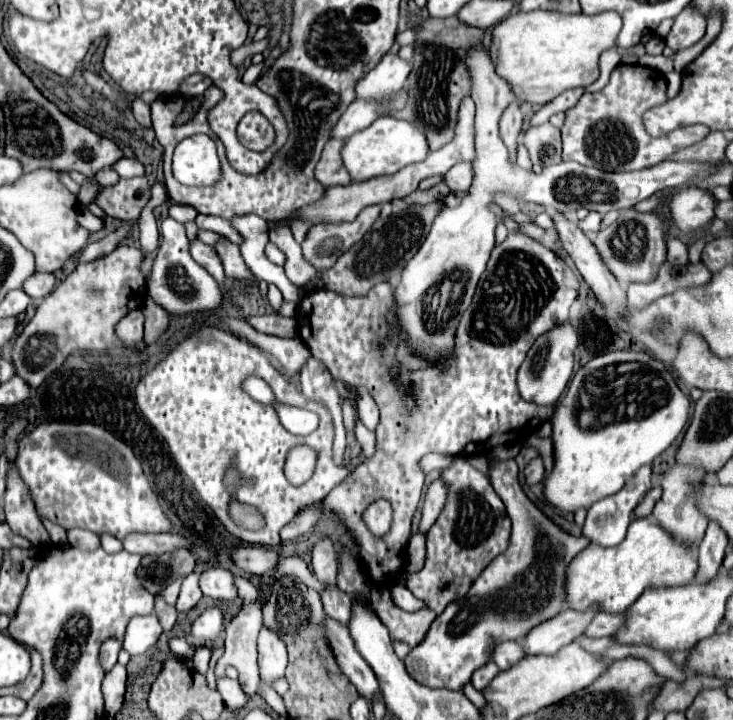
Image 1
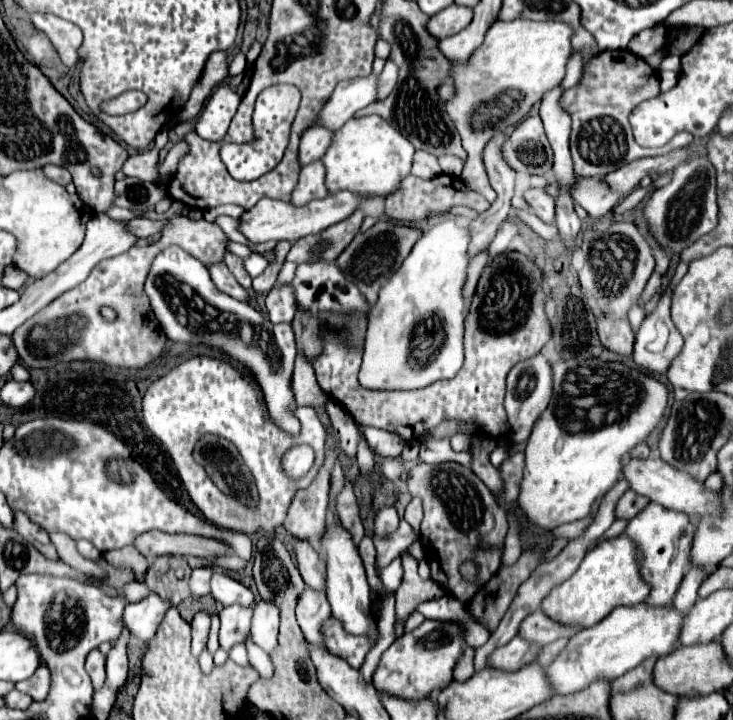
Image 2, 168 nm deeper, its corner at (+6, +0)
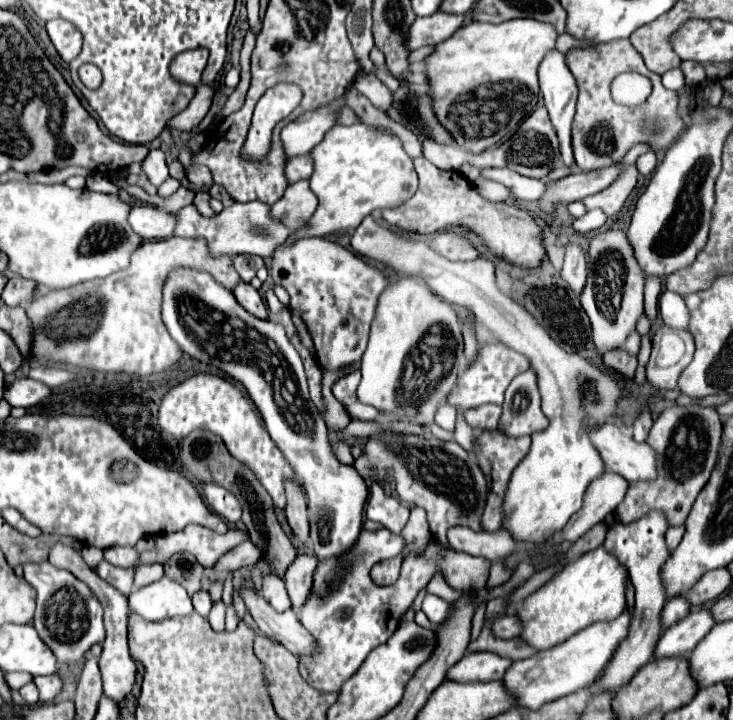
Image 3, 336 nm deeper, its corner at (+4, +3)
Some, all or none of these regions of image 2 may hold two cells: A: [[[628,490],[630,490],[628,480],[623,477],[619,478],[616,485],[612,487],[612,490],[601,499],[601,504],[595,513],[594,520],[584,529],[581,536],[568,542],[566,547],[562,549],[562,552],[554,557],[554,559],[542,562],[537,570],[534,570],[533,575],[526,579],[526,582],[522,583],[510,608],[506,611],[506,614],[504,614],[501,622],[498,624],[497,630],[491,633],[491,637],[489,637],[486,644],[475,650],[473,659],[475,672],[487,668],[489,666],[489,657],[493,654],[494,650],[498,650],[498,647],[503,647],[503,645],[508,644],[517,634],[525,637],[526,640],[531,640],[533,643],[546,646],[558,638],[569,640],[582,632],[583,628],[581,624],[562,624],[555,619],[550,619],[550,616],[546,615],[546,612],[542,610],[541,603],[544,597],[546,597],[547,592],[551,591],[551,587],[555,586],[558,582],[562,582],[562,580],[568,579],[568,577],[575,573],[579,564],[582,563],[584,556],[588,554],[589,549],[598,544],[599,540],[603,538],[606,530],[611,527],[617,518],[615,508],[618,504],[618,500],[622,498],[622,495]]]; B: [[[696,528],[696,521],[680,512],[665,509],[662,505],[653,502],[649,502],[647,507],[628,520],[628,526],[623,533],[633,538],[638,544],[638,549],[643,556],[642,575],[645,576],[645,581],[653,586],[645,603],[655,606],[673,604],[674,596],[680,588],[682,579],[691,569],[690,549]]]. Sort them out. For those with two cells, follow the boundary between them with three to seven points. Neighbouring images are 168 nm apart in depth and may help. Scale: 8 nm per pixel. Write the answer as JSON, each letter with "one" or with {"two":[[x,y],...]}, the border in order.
{"A":{"two":[[540,608],[538,607],[531,612],[521,622],[517,630],[518,633]]},"B":"one"}

